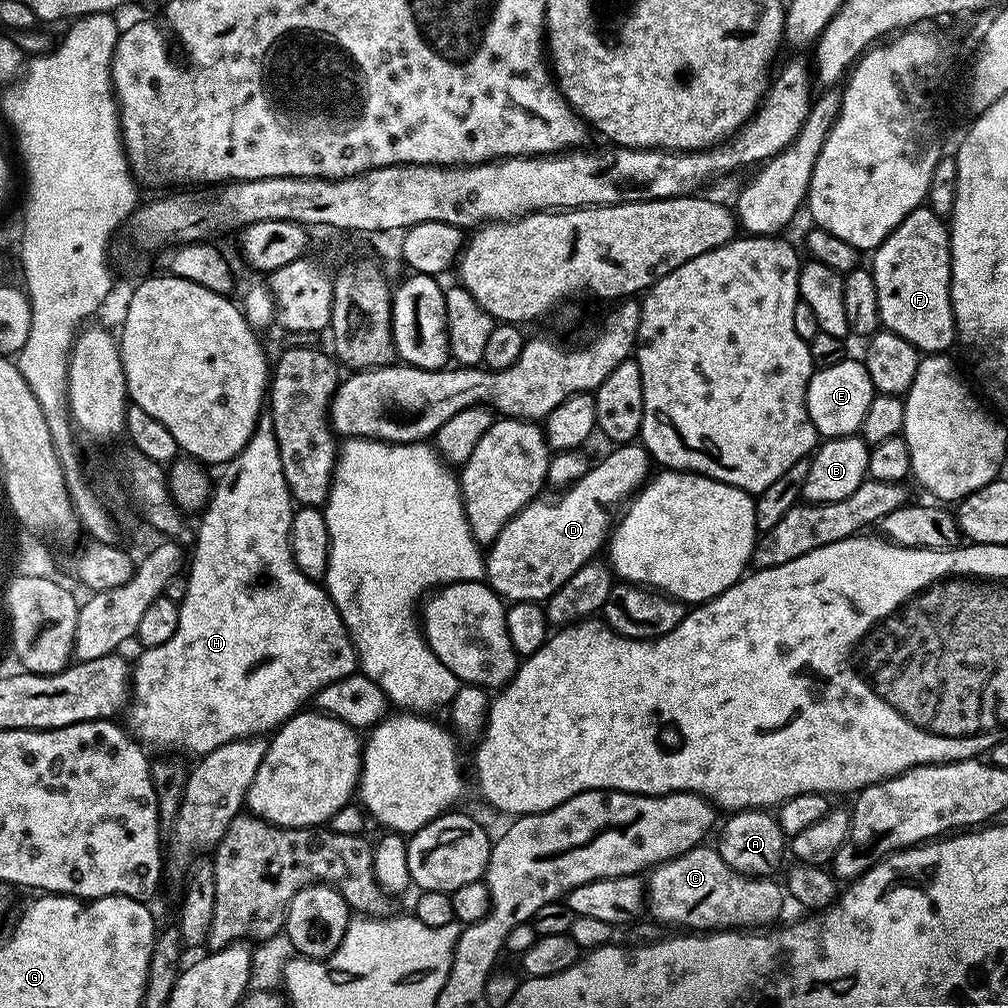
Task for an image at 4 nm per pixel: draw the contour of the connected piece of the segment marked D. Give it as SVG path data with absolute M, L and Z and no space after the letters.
M643 443L622 444L611 450L613 452L606 453L597 464L595 461L588 472L578 478L578 482L568 485L556 494L553 500L531 500L517 516L506 522L506 526L502 526L498 538L494 538L486 552L486 583L496 591L497 596L508 602L547 601L548 597L553 596L582 565L597 555L599 548L601 551L605 547L614 527L612 508L619 509L625 501L635 496L648 483L654 468L654 461Z

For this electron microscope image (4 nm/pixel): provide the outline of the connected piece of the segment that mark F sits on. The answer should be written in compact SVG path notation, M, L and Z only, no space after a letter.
M927 206L914 209L871 253L870 271L878 294L880 323L885 329L910 342L921 353L944 354L956 339L956 319L952 316L950 282L952 281L952 242L950 228Z

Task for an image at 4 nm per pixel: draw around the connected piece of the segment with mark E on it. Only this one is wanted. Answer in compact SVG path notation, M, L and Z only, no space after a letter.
M846 358L834 366L813 371L808 383L808 413L821 437L854 436L859 433L862 418L866 418L866 410L870 410L870 402L877 395L866 366L859 359Z

